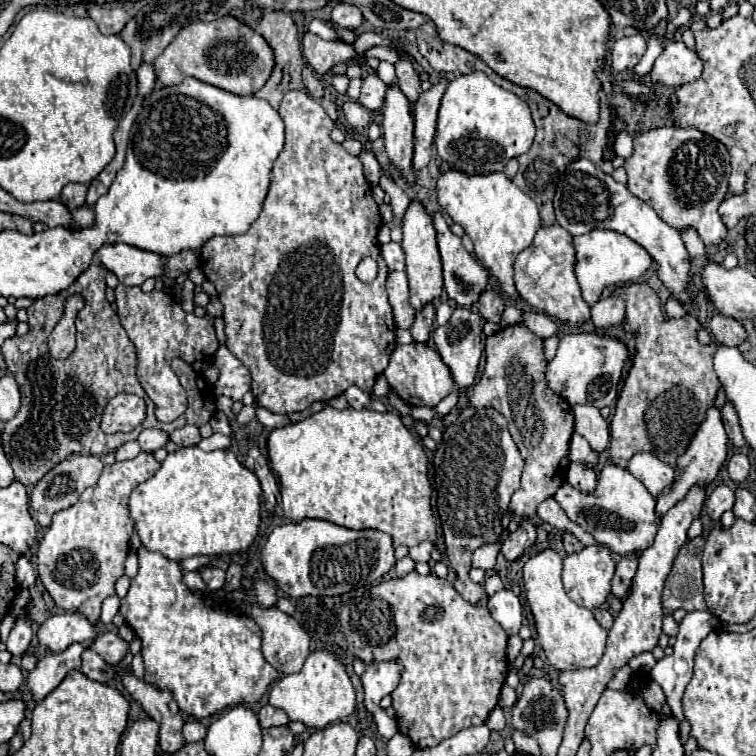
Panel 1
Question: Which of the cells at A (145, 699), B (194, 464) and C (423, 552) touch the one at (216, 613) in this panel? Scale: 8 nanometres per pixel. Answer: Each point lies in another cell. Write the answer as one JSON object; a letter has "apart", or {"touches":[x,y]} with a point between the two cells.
{"A":{"touches":[172,695]},"B":{"touches":[159,552]},"C":"apart"}

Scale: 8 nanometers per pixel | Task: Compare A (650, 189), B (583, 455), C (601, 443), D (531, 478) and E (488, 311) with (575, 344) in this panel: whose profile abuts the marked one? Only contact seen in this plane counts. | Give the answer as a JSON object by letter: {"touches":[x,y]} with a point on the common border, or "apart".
{"A":"apart","B":"apart","C":{"touches":[586,405]},"D":{"touches":[551,389]},"E":"apart"}

